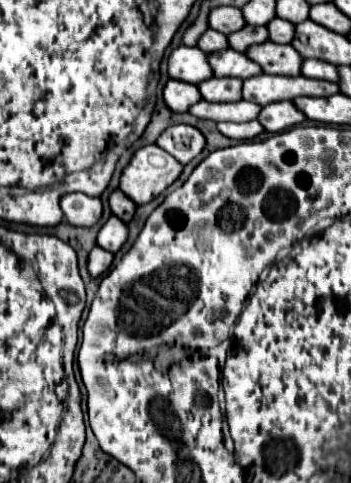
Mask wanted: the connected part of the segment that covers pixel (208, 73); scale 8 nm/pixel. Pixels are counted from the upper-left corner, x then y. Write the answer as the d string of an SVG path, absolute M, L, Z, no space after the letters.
M178 47L168 59L168 73L172 79L186 83L202 83L212 77L212 67L208 67L208 55L198 47Z

